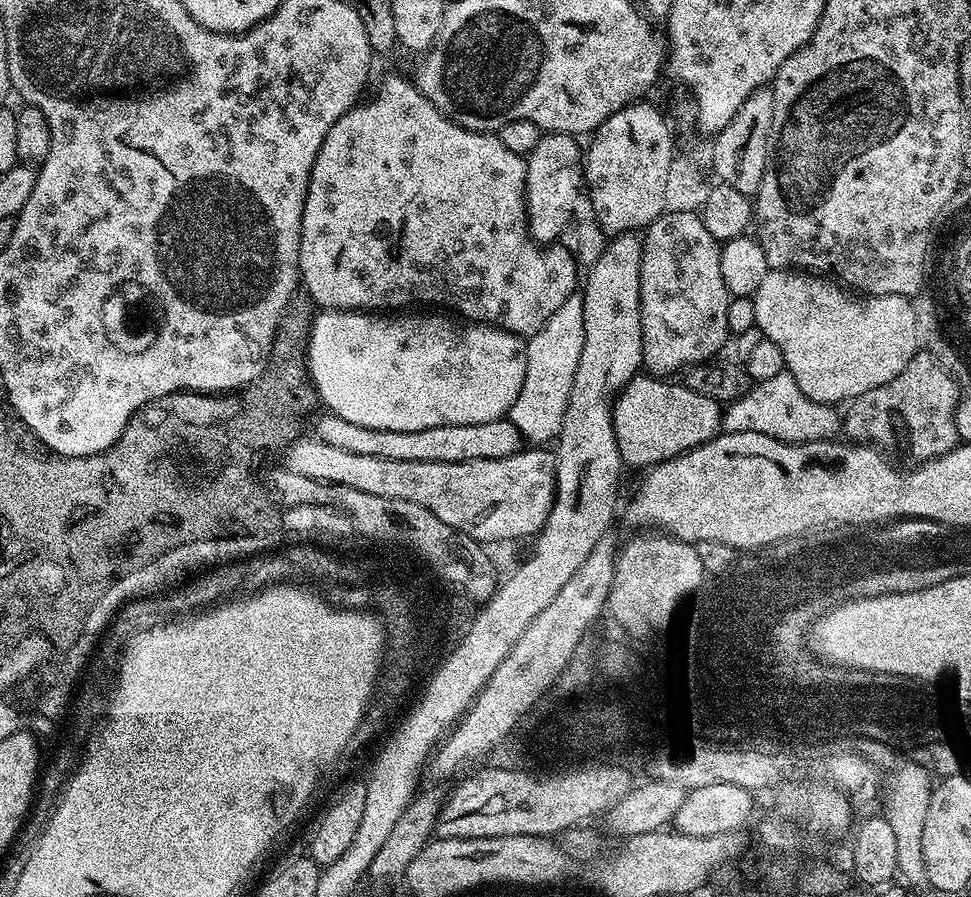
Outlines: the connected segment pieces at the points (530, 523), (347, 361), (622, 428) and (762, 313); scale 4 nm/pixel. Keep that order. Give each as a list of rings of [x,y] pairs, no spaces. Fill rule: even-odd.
[[[300,438],[300,474],[307,473],[308,478],[321,480],[324,484],[345,484],[354,490],[362,490],[362,494],[378,494],[382,498],[402,498],[406,502],[428,505],[444,520],[474,536],[512,536],[520,532],[535,536],[546,523],[556,498],[554,456],[551,451],[543,452],[540,448],[543,447],[532,446],[506,458],[474,462],[393,462],[391,458],[374,458],[337,450],[315,438]]]
[[[320,310],[315,313],[312,330],[308,333],[308,374],[316,388],[319,403],[346,422],[358,422],[358,426],[370,426],[374,430],[430,430],[430,426],[458,426],[477,424],[507,417],[522,390],[526,378],[525,337],[515,336],[502,326],[492,322],[464,322],[448,316],[400,316],[404,314],[373,314],[368,310]]]
[[[637,374],[612,405],[612,425],[621,461],[627,467],[629,464],[632,468],[647,470],[721,435],[722,404],[690,390],[683,382]]]
[[[769,270],[766,278],[762,278],[762,286],[758,286],[752,301],[756,315],[756,328],[764,331],[761,332],[763,339],[774,342],[774,346],[782,350],[786,371],[794,378],[794,382],[798,382],[798,386],[802,386],[802,394],[806,394],[806,398],[819,404],[836,406],[839,405],[839,400],[851,402],[856,397],[866,394],[866,390],[874,390],[874,386],[882,386],[890,382],[888,376],[892,376],[892,372],[896,372],[896,368],[900,368],[900,364],[908,360],[908,352],[912,352],[912,312],[908,312],[908,304],[904,304],[904,300],[864,300],[864,304],[860,304],[860,300],[848,300],[848,296],[840,296],[836,288],[828,288],[828,284],[820,284],[820,279],[807,271]]]

